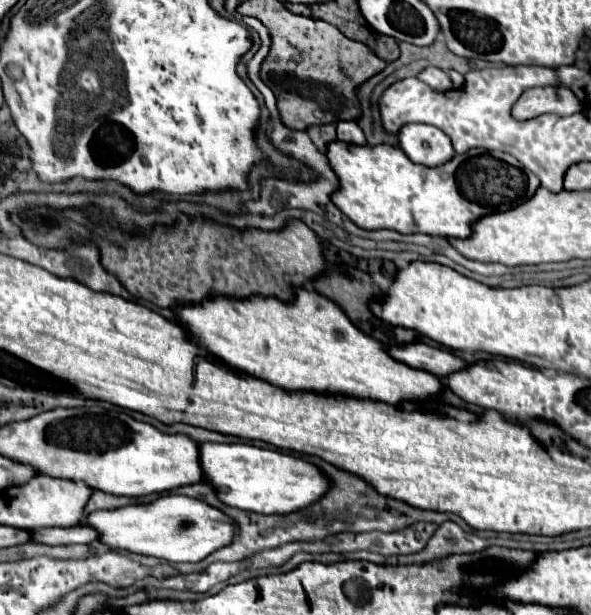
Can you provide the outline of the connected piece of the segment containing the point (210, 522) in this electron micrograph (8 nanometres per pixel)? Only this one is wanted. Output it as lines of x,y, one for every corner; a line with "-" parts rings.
163,495
153,503
127,505
111,511
93,511
81,519
97,531
97,539
109,549
155,557
169,563
197,563
231,541
231,521
219,509
185,495

